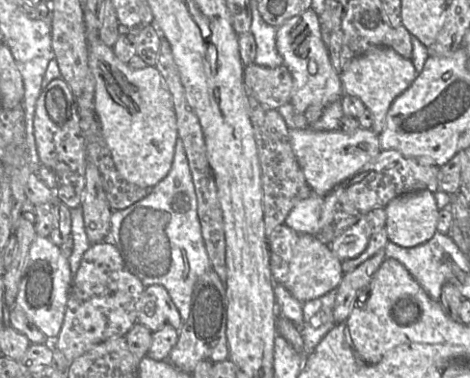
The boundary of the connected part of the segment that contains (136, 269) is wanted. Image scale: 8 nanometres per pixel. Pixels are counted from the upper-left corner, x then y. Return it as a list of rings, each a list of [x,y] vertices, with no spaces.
[[[180,138],[175,145],[174,159],[168,175],[152,187],[142,200],[124,210],[112,212],[110,237],[129,272],[136,276],[144,287],[163,286],[182,320],[187,320],[194,284],[212,264],[202,237],[197,214],[197,197]]]

